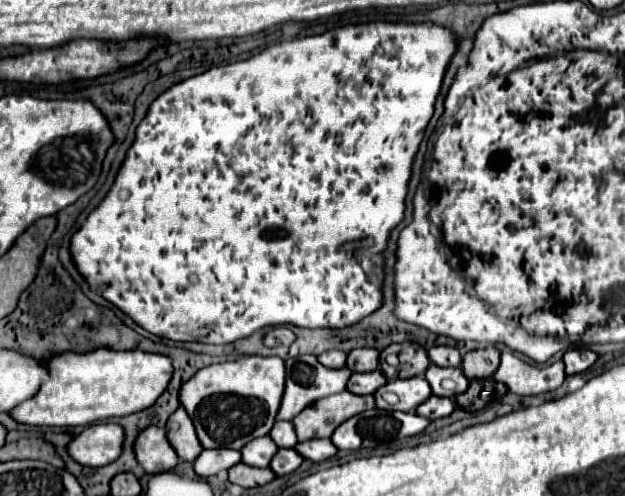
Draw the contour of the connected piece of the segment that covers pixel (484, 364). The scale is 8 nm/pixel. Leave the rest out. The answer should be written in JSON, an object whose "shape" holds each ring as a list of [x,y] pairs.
{"shape":[[[485,347],[469,351],[463,357],[463,373],[469,379],[487,379],[493,377],[493,373],[499,367],[501,351],[497,347]]]}

